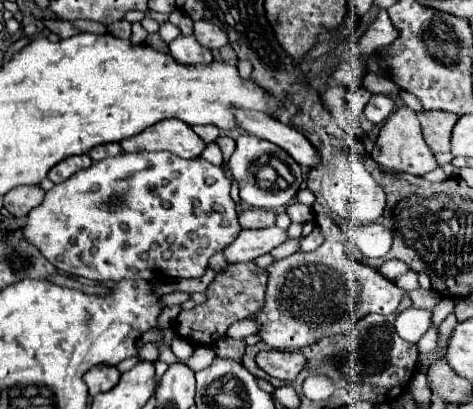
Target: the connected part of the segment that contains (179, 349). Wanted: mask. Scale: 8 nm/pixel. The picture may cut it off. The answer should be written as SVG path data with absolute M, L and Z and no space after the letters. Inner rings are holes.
M174 336L174 338L172 338L170 348L172 348L172 352L174 352L180 360L190 358L190 356L192 356L192 350L194 350L194 348L192 348L184 338L180 338L180 336Z

